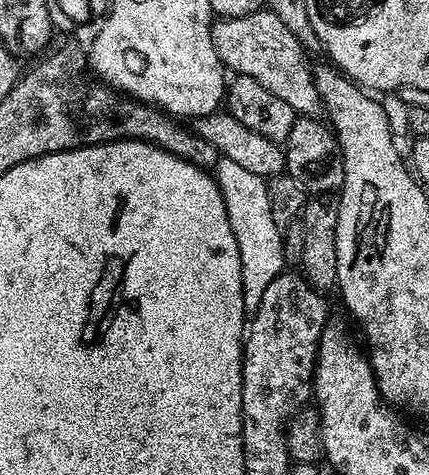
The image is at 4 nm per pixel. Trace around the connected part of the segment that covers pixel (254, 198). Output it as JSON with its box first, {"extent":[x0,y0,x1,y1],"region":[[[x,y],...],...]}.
{"extent":[214,157,285,316],"region":[[[221,157],[216,162],[214,177],[223,193],[223,202],[226,204],[231,231],[234,232],[234,238],[239,243],[244,311],[251,316],[258,310],[258,304],[261,303],[267,285],[285,269],[284,238],[281,229],[272,220],[267,181],[264,178],[247,171],[246,168],[235,163],[234,160],[230,160],[229,157]]]}

